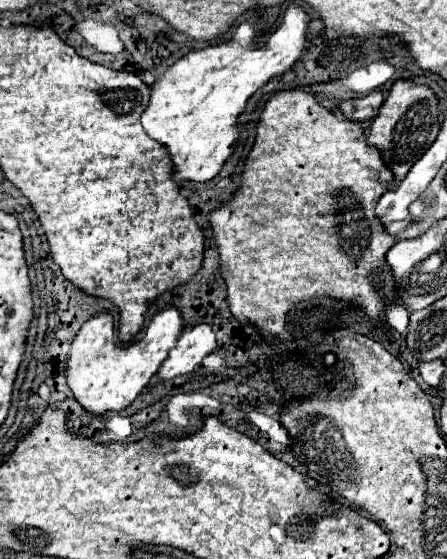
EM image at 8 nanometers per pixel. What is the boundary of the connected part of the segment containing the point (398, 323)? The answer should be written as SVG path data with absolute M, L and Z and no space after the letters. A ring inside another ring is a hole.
M387 304L385 306L385 320L391 328L395 328L397 332L405 334L407 332L407 322L409 322L409 312L401 306L401 304Z

